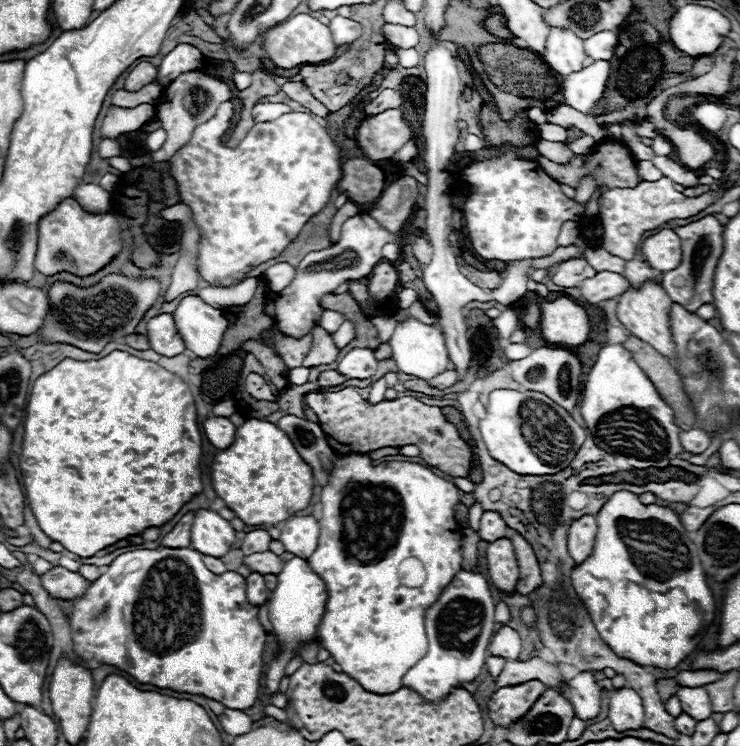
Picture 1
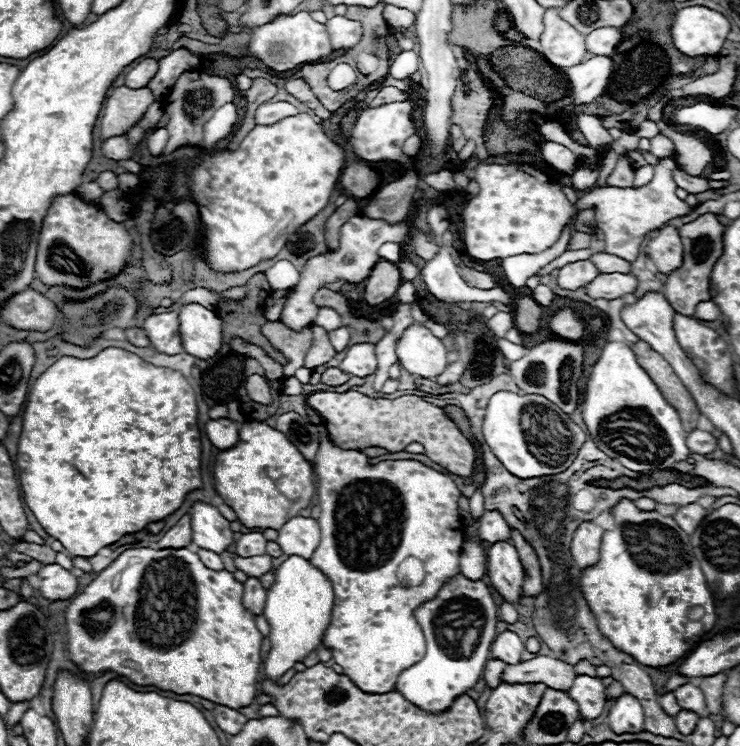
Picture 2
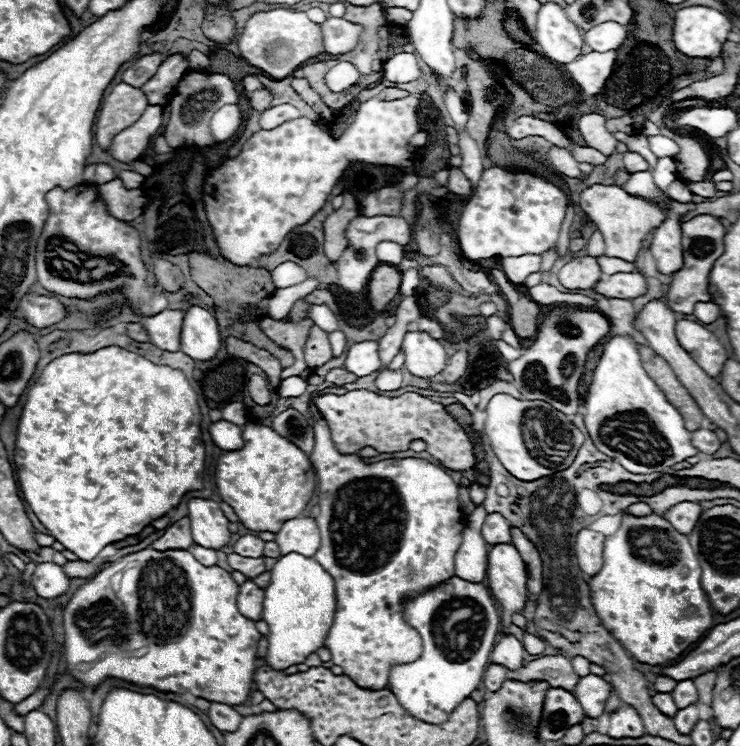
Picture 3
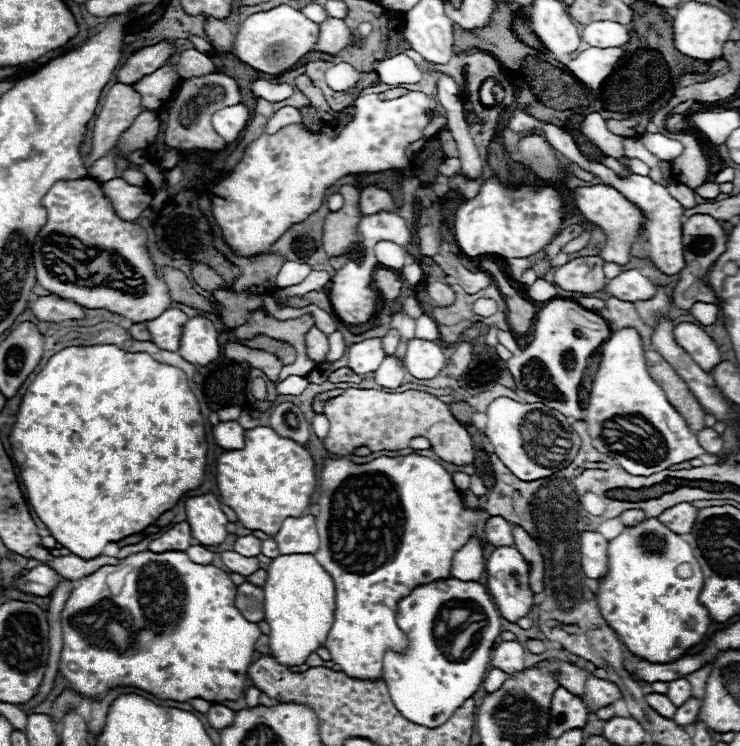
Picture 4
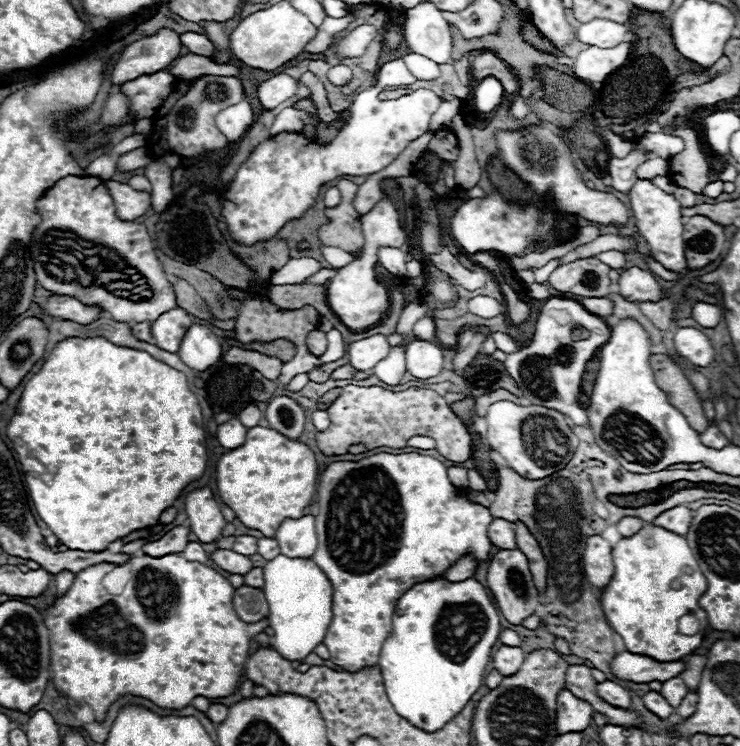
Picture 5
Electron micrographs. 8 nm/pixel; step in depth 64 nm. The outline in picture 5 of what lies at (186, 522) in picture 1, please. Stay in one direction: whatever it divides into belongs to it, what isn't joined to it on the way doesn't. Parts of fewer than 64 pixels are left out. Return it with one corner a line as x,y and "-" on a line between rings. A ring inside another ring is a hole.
176,526
168,534
164,534
160,540
144,544
142,546
142,552
148,554
148,556
154,556
154,558
182,552
184,546
188,544
188,534
190,534
190,528
188,526

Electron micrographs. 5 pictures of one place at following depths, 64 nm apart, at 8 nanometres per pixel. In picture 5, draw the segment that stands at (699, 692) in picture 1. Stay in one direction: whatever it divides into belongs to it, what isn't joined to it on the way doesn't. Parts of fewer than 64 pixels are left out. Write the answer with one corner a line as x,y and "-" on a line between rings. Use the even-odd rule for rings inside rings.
670,678
670,680
662,682
662,690
660,690
660,694
666,698
666,702
672,708
680,706
680,702
682,702
682,698
684,698
686,692
688,692
688,686
680,678

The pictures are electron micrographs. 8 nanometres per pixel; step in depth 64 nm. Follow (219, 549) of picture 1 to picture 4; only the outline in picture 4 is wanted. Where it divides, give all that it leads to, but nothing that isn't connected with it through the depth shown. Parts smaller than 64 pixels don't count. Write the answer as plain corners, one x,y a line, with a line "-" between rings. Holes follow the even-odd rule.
202,494
186,498
186,522
190,524
192,536
202,546
216,546
224,542
226,532
226,516
220,510
220,502
214,494

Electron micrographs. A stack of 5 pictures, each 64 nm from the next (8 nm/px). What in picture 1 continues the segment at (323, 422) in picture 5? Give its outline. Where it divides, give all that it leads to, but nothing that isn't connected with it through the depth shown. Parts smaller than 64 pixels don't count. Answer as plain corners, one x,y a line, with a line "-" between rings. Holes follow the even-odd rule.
350,452
350,454
334,454
334,468
330,472
328,484
322,486
320,492
320,502
322,502
322,518
320,518
320,542
318,548
314,550
314,554
308,558
308,564
312,566
312,570
316,574
320,574
320,578
326,582
328,588
328,604
326,604
326,612
318,630
318,640
320,644
332,654
332,658
336,660
336,664
342,666
342,672
348,674
352,680
356,680
366,692
374,692
374,694
390,694
396,692
402,686
402,676
426,654
426,630
424,630
424,610
428,606
432,606
432,602
436,602
436,598
442,594
444,586
462,570
462,534
458,528
458,522
454,518
454,508
460,502
458,500
458,488
440,478
438,474
432,472
432,468
422,466
422,464
414,464
414,462
382,462
378,466
370,464
370,458
360,462
360,454
-
404,558
418,558
424,562
426,568
426,582
424,586
418,588
408,588
400,584
398,578
398,566

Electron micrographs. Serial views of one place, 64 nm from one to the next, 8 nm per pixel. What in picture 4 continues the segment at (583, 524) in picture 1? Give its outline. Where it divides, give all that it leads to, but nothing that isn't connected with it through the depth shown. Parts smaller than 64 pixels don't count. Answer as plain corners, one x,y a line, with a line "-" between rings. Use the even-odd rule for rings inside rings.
584,532
580,536
580,564
588,578
600,580
608,574
608,540
598,532

